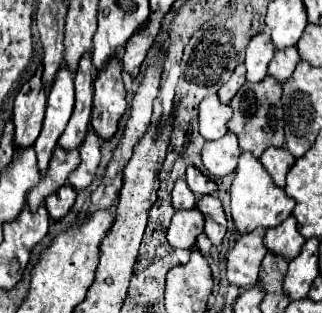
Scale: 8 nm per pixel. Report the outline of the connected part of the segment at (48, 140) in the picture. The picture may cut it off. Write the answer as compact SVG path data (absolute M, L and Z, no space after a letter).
M62 65L48 91L44 125L34 143L40 173L46 171L52 151L56 147L56 141L60 139L64 127L68 125L68 117L72 115L72 109L74 109L74 77L72 77L72 71L66 65Z

